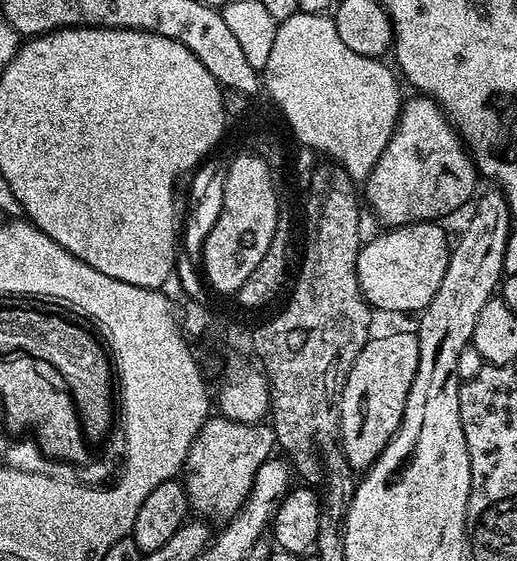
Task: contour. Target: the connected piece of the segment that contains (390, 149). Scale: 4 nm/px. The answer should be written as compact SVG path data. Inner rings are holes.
M412 95L409 101L407 98L403 102L392 138L386 143L386 151L382 151L374 171L368 176L367 181L363 182L362 193L366 198L367 208L369 205L376 212L381 226L395 227L411 225L414 221L444 219L440 217L462 208L468 200L468 204L473 200L477 192L476 181L478 182L478 170L472 162L472 155L460 140L459 133L440 108L440 104L431 97Z

